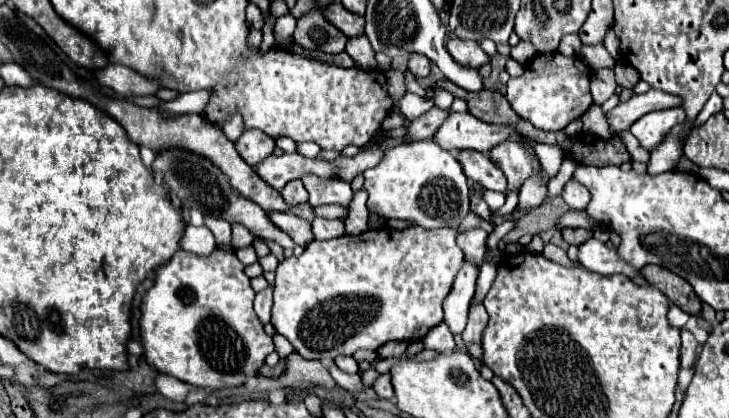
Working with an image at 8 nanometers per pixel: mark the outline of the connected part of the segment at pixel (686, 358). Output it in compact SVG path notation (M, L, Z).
M682 329L682 367L684 369L692 369L694 367L694 361L698 357L698 341L694 339L694 335L688 331L688 329Z

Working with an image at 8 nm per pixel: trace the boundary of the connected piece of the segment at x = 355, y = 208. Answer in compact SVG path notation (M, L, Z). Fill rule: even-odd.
M366 191L354 193L354 199L349 205L349 212L344 219L345 233L349 235L358 235L369 230L368 227L368 209L366 209Z

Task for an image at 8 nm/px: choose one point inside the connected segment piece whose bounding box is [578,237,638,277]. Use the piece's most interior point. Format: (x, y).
(593, 254)

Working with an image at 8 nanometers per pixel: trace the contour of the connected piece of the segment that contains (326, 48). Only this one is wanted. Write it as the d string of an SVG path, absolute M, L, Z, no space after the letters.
M312 11L306 17L300 17L294 31L294 43L306 51L336 55L344 51L346 41L346 35L334 25L330 25L320 11Z

